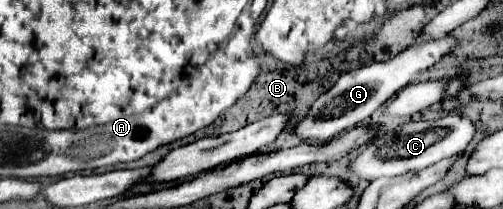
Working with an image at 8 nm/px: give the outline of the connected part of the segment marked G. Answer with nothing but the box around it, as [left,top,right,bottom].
[297,33,459,141]

